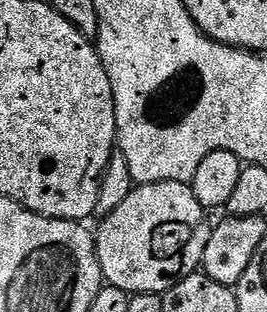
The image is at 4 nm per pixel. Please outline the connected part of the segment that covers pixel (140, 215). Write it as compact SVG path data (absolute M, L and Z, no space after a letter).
M145 182L137 185L114 212L102 219L99 223L100 231L95 231L96 259L103 281L129 296L162 296L167 290L174 288L174 284L201 269L206 244L212 235L212 226L207 217L209 215L204 206L198 204L198 196L194 196L192 187L187 182Z

